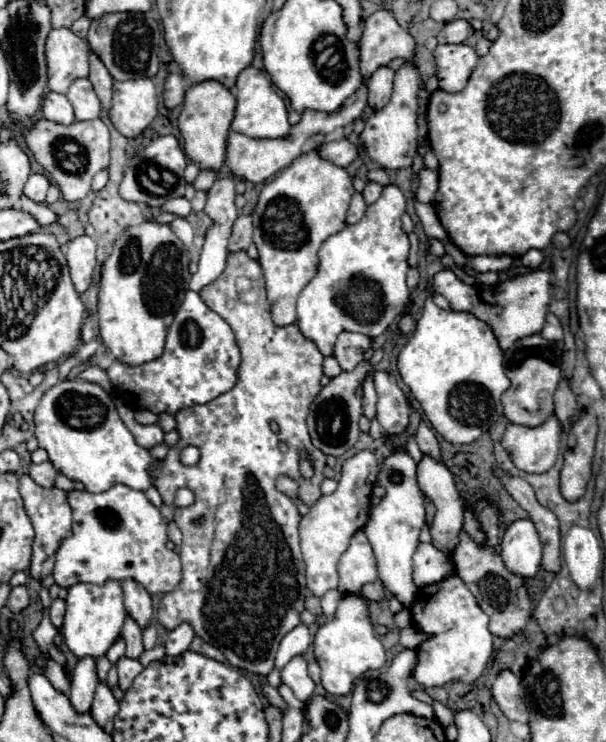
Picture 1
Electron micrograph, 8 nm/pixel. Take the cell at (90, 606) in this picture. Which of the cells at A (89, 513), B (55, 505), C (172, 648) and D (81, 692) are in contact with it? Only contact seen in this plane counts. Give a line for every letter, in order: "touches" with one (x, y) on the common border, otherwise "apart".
A: touches (96, 583)
B: apart
C: apart
D: touches (87, 655)

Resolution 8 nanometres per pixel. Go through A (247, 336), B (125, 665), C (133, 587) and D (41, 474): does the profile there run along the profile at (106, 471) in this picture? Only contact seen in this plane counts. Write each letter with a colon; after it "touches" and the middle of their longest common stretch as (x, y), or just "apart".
A: touches (149, 472)
B: apart
C: apart
D: touches (53, 465)

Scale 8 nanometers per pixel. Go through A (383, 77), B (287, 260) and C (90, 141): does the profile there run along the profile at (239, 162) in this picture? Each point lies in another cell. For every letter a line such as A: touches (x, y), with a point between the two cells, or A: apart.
A: touches (367, 93)
B: touches (284, 168)
C: apart

